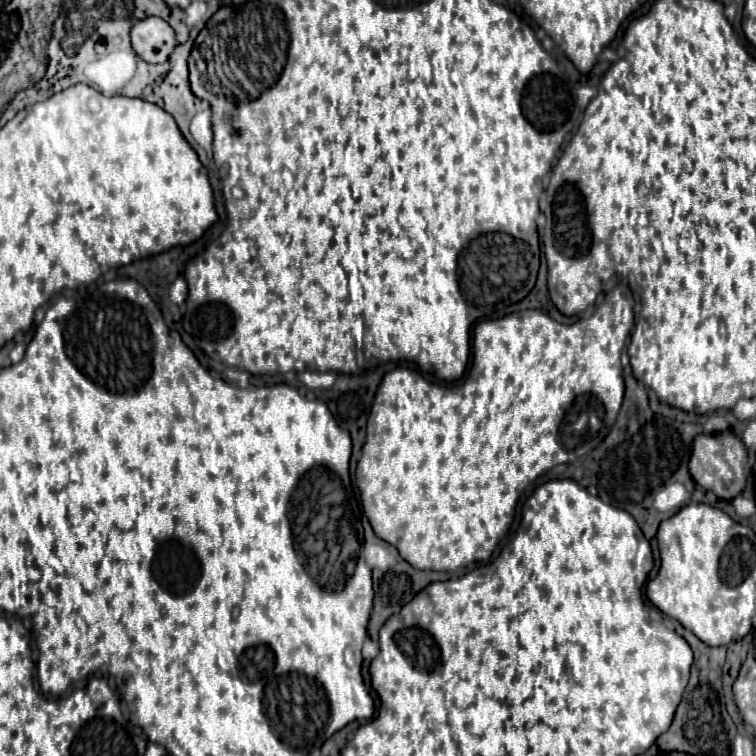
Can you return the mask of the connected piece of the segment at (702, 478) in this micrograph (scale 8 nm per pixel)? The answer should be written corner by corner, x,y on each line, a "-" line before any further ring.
732,431
716,435
696,435
692,441
688,471
698,485
702,485
706,491
712,491
720,499
730,501
742,493
746,483
746,465
748,465
748,449
742,437

